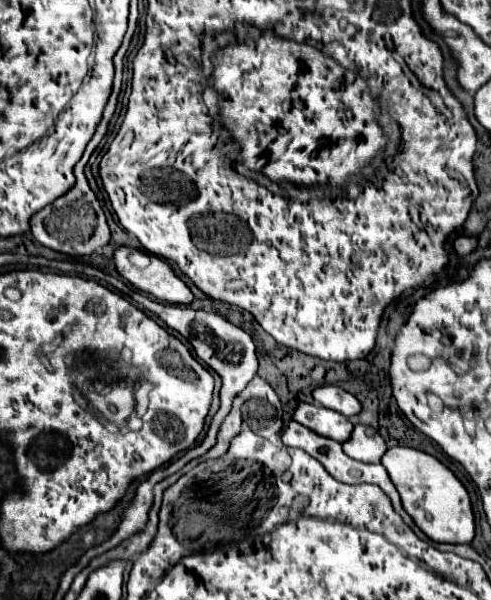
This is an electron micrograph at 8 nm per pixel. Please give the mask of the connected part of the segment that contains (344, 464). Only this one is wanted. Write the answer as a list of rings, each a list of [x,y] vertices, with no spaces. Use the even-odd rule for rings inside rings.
[[[290,421],[290,423],[282,429],[280,439],[282,439],[282,443],[284,443],[286,447],[298,447],[298,449],[306,451],[310,457],[314,457],[316,461],[320,461],[322,467],[324,467],[324,469],[326,469],[334,479],[338,479],[338,481],[342,481],[342,483],[352,483],[352,485],[354,485],[354,483],[374,483],[374,485],[378,485],[378,487],[388,495],[388,499],[390,499],[392,505],[394,505],[394,511],[404,519],[404,523],[406,523],[408,527],[412,527],[420,539],[426,541],[426,535],[422,535],[422,531],[418,531],[418,527],[414,527],[414,521],[412,521],[410,515],[406,515],[406,511],[402,509],[402,503],[400,503],[398,491],[396,491],[394,485],[390,483],[390,477],[386,475],[386,469],[384,469],[380,463],[378,463],[378,465],[368,465],[368,463],[362,463],[362,461],[350,459],[350,457],[342,451],[342,447],[340,447],[338,441],[328,439],[328,437],[322,437],[322,435],[310,431],[308,427],[304,427],[304,425],[296,423],[296,421]]]

